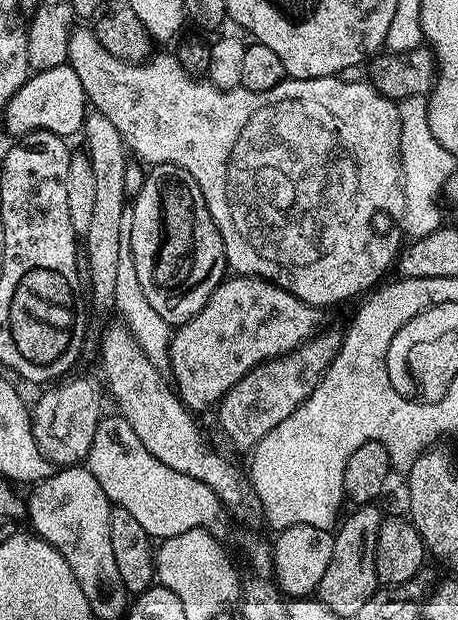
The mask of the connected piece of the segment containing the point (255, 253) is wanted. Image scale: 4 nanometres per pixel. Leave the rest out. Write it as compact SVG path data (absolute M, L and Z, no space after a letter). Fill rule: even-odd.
M78 28L73 31L71 36L67 65L72 66L74 72L78 72L78 78L82 80L84 91L88 93L89 103L99 113L105 114L120 130L127 149L131 153L133 150L141 158L137 158L141 163L168 162L164 164L190 172L190 176L199 184L205 198L208 199L212 219L224 237L224 257L228 259L229 267L237 275L267 278L270 282L278 283L286 292L298 296L303 302L317 308L336 306L339 302L344 302L347 298L362 293L363 290L371 291L377 285L375 282L388 269L393 269L402 250L400 241L406 238L402 225L405 193L401 175L400 137L403 135L401 107L393 99L387 98L371 81L347 82L347 77L344 76L311 78L310 80L288 78L274 88L262 92L243 88L222 90L211 80L203 82L202 79L195 78L195 76L200 76L193 73L175 53L172 53L173 55L158 54L139 64L123 62L121 58L114 56L104 47L95 29L80 30Z

